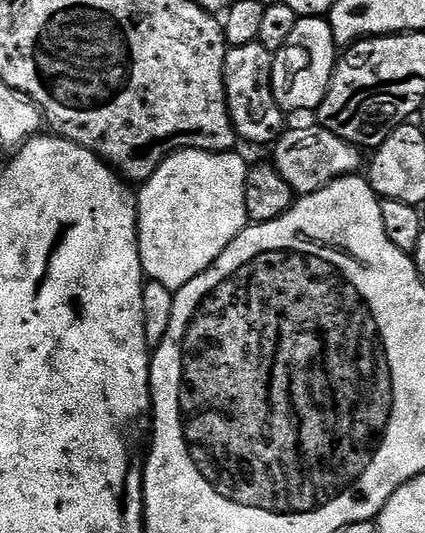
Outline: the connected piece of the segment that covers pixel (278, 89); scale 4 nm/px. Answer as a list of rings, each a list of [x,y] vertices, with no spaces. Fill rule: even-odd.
[[[299,17],[286,42],[275,53],[272,72],[271,90],[274,100],[283,113],[294,110],[310,109],[317,111],[328,93],[333,70],[338,59],[337,43],[333,38],[332,27],[325,17]]]

